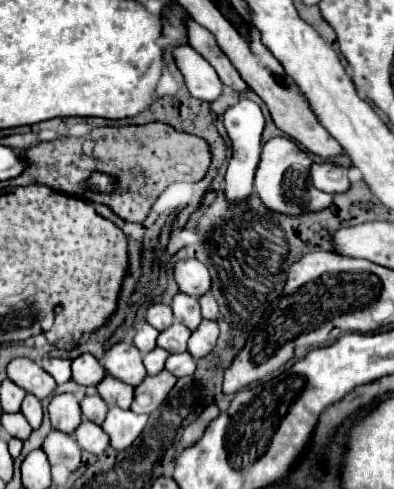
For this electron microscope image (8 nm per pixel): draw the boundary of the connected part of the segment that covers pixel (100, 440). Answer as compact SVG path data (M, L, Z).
M82 420L82 424L74 432L74 436L76 436L78 446L92 454L102 454L110 444L108 434L98 424L94 424L90 420Z

